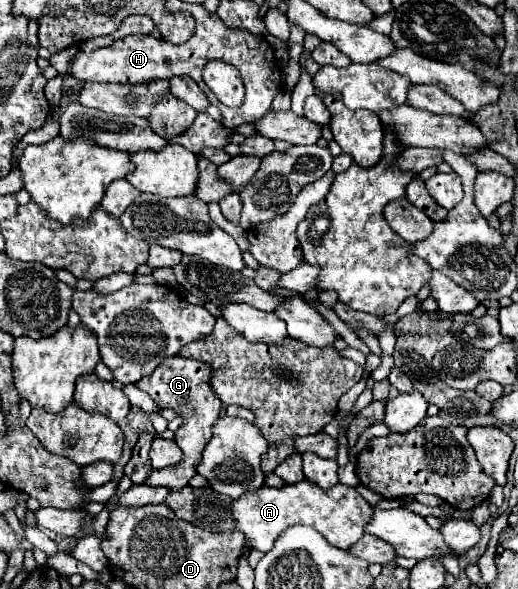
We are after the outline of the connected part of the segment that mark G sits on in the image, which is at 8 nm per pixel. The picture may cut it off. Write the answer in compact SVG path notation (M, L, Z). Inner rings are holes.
M168 357L168 359L164 359L164 363L160 363L156 367L156 371L152 375L148 375L148 377L140 379L140 383L136 383L160 407L172 407L176 413L180 413L184 417L184 423L180 425L180 429L175 432L174 436L174 440L183 452L182 461L178 465L168 467L168 469L152 471L152 475L148 475L144 485L168 487L168 491L178 491L178 489L186 487L188 481L192 479L192 475L196 473L202 451L212 437L212 425L216 423L216 419L220 415L220 409L222 409L220 399L212 393L212 389L208 385L210 375L212 375L212 367L208 367L202 361Z

